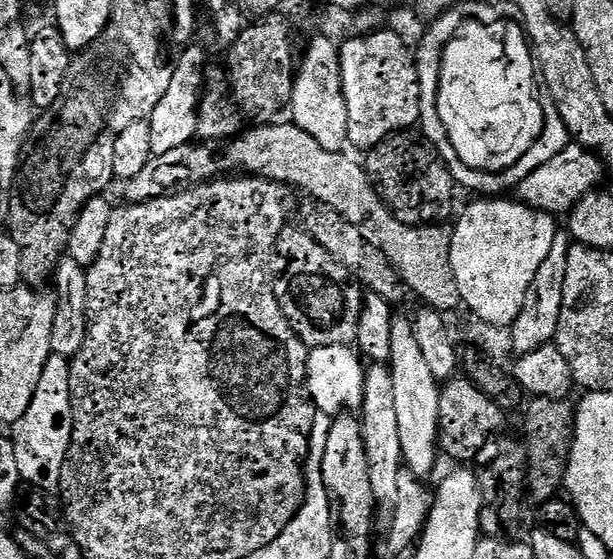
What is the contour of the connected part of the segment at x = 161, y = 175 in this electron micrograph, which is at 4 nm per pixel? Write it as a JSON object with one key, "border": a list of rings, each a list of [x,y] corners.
{"border":[[[259,124],[263,125],[257,125],[254,129],[246,128],[220,147],[213,143],[190,143],[150,156],[147,167],[143,167],[139,175],[120,182],[120,200],[138,205],[152,197],[164,197],[178,187],[192,187],[222,175],[240,173],[280,181],[286,187],[294,185],[295,188],[310,193],[308,196],[312,200],[321,201],[327,207],[339,211],[347,223],[359,227],[363,239],[379,247],[389,262],[404,273],[401,283],[406,290],[410,294],[414,293],[428,308],[449,315],[456,305],[462,304],[449,266],[450,234],[446,230],[444,233],[440,224],[404,225],[381,200],[360,160],[352,161],[345,157],[344,152],[332,153],[319,147],[319,143],[315,143],[307,131],[295,124]]]}

